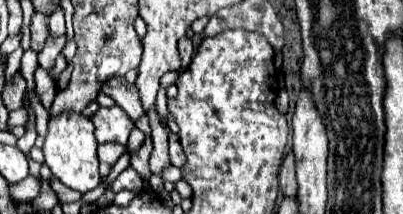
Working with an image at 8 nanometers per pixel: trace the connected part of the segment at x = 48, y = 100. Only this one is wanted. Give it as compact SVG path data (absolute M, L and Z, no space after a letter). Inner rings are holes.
M40 66L36 67L34 78L40 101L42 105L49 110L57 93L56 85L47 72Z

